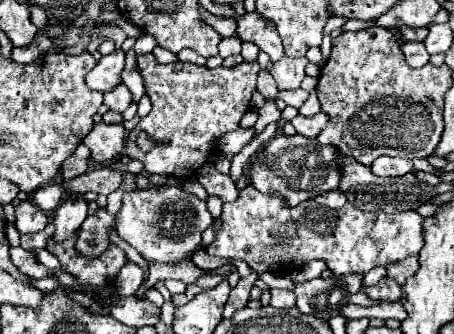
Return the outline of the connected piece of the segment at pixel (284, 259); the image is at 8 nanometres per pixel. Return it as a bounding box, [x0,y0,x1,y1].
[205,184,423,318]

